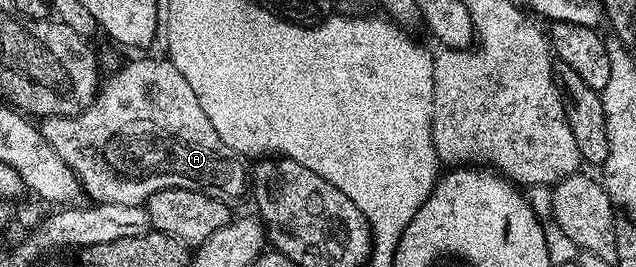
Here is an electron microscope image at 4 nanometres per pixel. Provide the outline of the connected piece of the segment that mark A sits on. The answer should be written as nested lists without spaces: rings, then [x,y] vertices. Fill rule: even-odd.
[[[167,57],[136,59],[126,64],[117,75],[103,80],[95,101],[81,115],[50,115],[39,124],[39,128],[54,153],[66,161],[79,179],[83,194],[89,195],[93,204],[141,205],[155,191],[179,187],[194,189],[206,193],[206,197],[231,204],[232,199],[246,195],[250,183],[249,168],[246,163],[244,167],[240,160],[243,158],[224,143],[221,135],[214,133],[214,125],[210,125],[206,113],[202,113],[202,105],[198,105],[190,81],[178,73]]]

